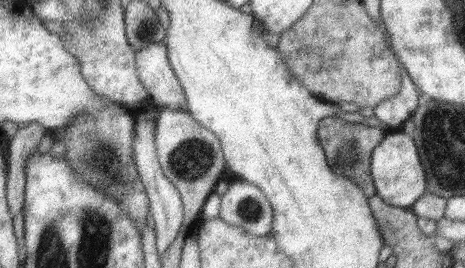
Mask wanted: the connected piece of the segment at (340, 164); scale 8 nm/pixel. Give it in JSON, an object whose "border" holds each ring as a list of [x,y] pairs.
{"border":[[[335,115],[323,118],[318,128],[318,140],[323,146],[330,168],[336,174],[355,180],[368,198],[376,196],[371,173],[372,153],[385,137],[386,134],[379,127],[350,123]]]}

